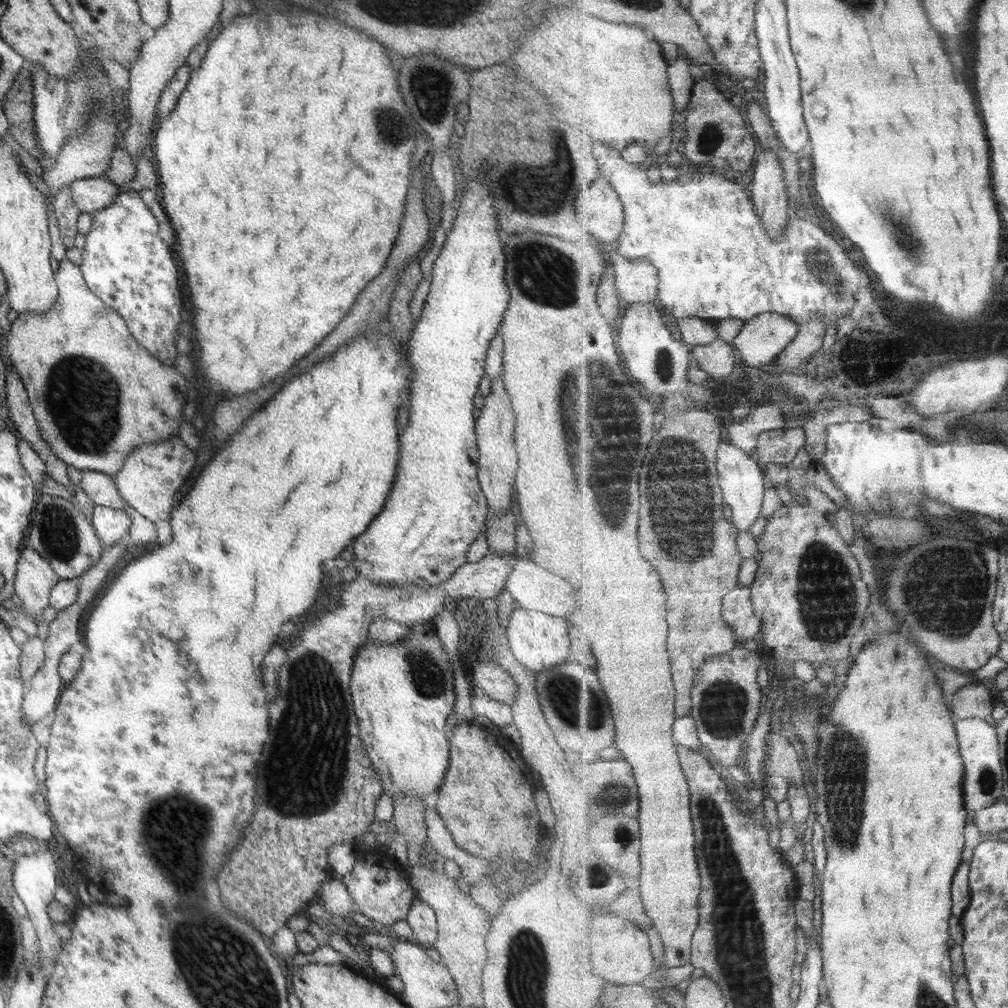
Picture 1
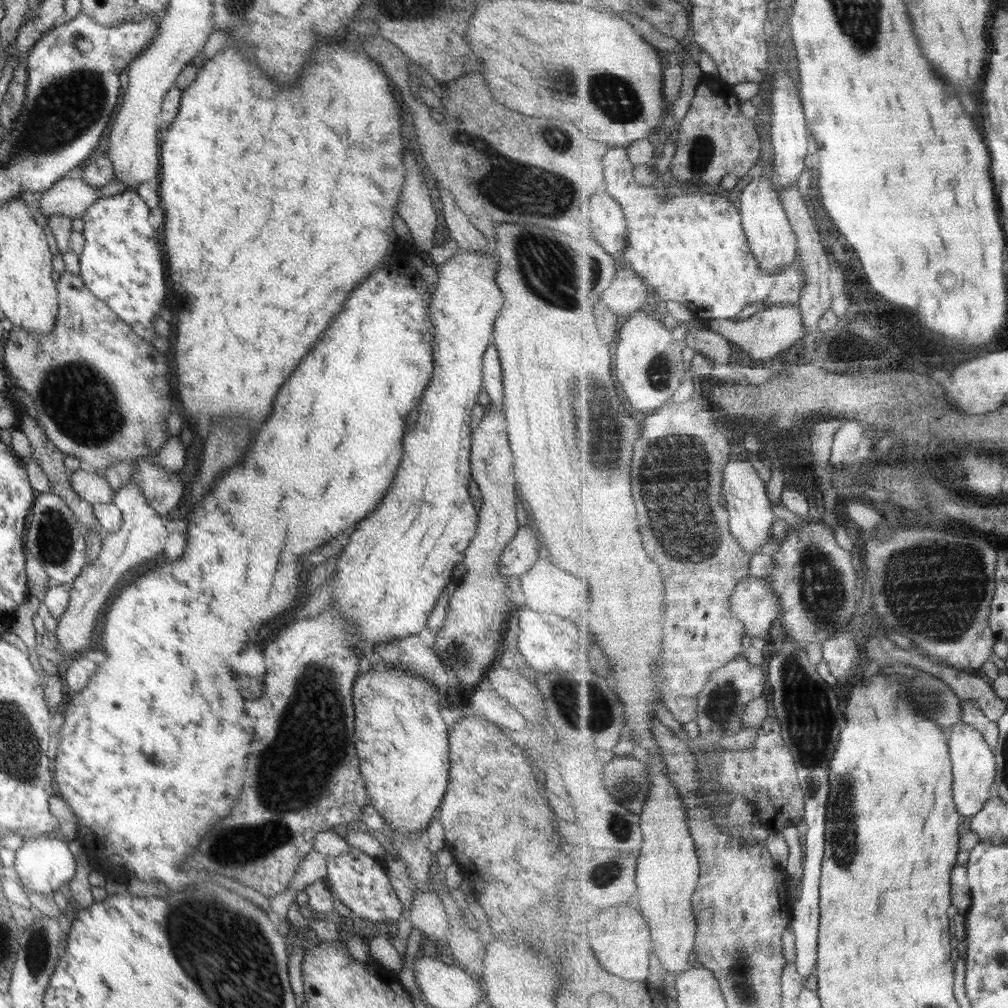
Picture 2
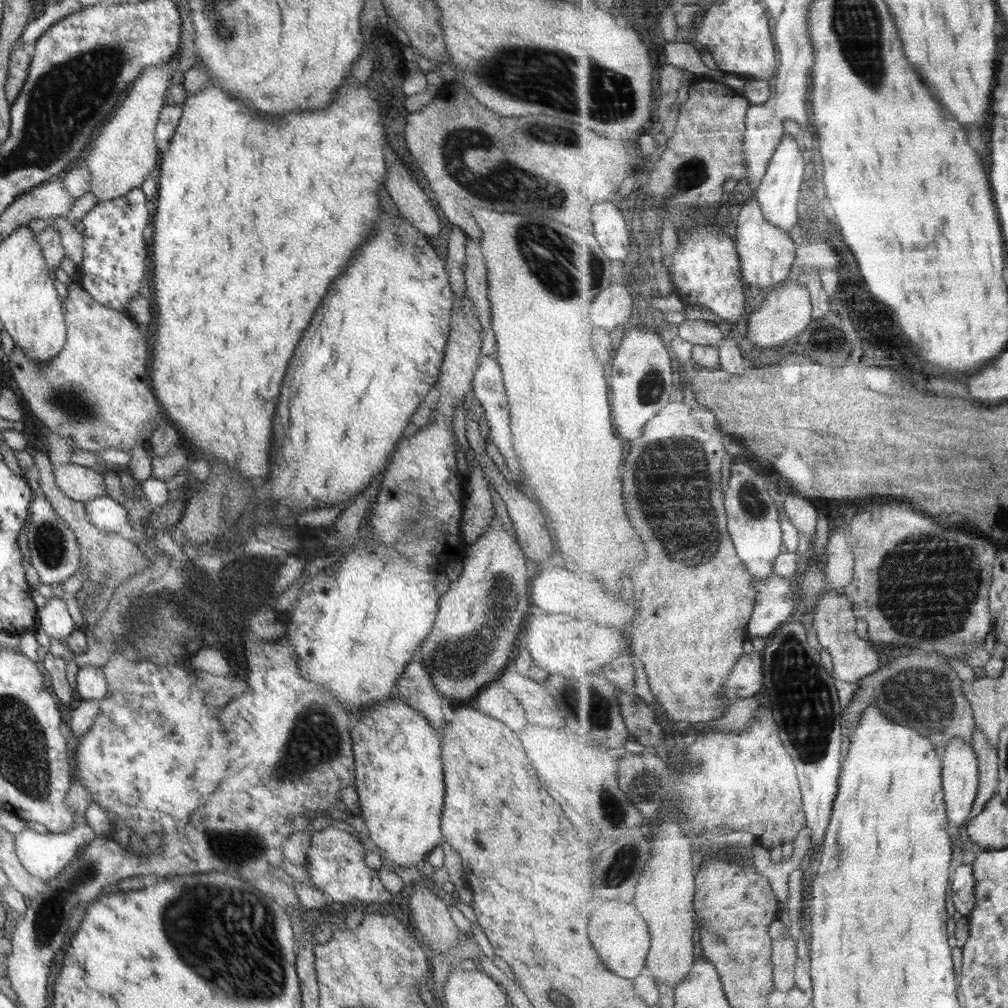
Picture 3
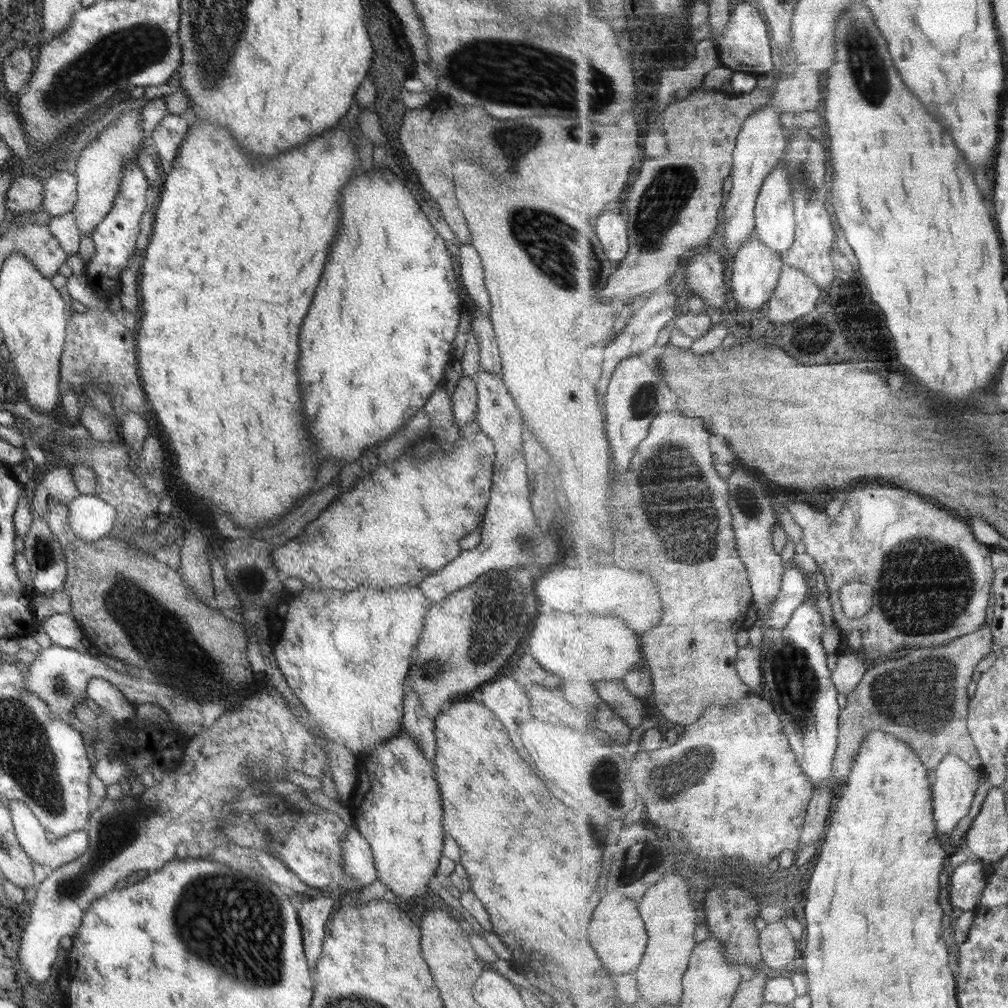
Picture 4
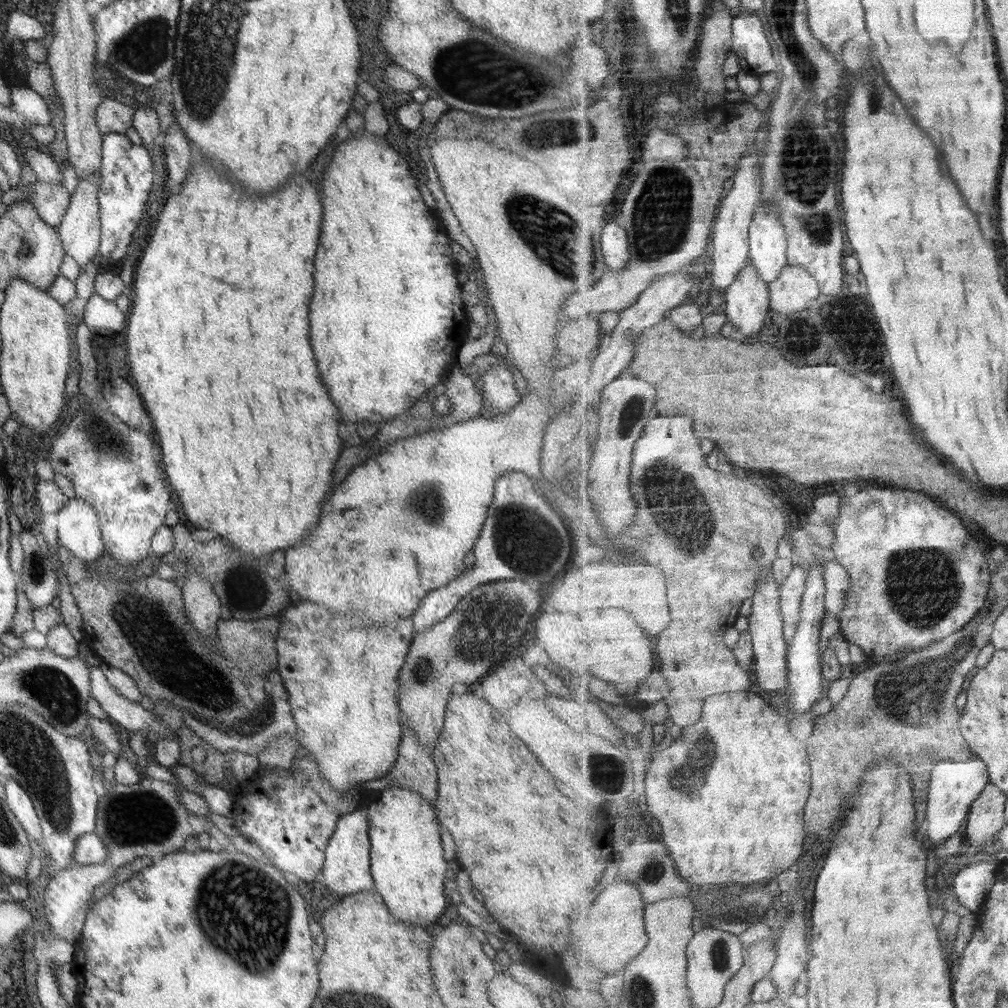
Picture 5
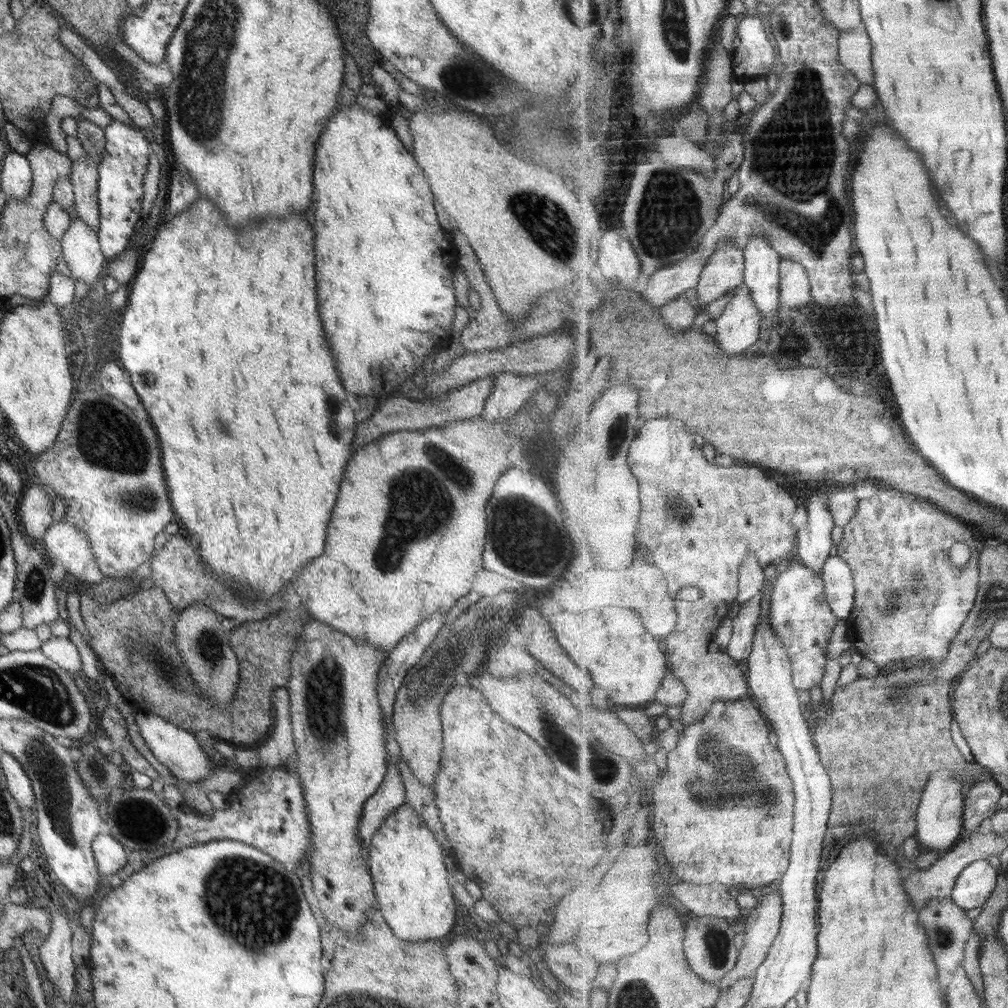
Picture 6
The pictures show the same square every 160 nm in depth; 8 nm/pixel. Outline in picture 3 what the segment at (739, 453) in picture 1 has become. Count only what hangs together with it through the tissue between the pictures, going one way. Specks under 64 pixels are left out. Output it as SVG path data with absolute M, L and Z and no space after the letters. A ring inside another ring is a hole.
M736 462L731 464L730 480L724 491L725 504L729 512L729 532L733 539L736 552L745 564L748 572L757 580L764 580L776 575L775 562L782 553L780 512L778 511L769 488L767 479L759 470L755 470L749 464Z

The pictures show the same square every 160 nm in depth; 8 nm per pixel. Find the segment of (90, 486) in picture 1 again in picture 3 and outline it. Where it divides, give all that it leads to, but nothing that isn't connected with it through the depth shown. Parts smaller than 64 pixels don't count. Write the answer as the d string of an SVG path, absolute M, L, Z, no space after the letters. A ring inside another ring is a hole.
M71 462L53 470L57 488L73 500L85 503L106 494L102 473Z

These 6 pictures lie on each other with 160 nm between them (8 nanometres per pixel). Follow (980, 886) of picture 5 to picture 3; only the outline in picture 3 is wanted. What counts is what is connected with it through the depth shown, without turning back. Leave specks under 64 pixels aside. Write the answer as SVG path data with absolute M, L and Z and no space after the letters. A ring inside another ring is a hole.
M959 865L954 870L951 884L950 890L955 909L961 915L970 915L976 907L976 877L973 865Z

